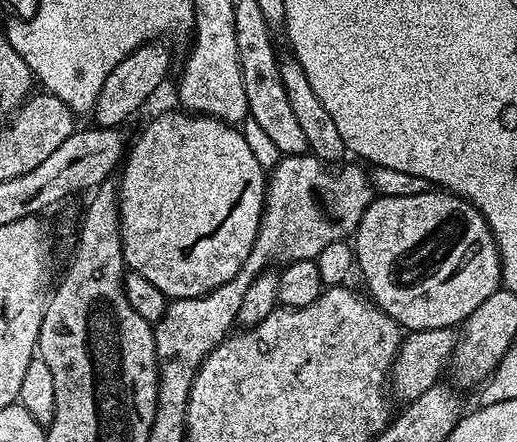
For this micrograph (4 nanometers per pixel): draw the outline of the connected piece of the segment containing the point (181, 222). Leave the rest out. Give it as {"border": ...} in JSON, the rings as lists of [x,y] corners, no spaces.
{"border":[[[184,109],[165,111],[157,115],[141,131],[137,140],[132,140],[124,158],[123,166],[119,171],[119,198],[121,200],[121,244],[126,268],[130,272],[145,277],[170,300],[199,299],[202,295],[209,295],[219,285],[231,281],[235,273],[247,261],[247,253],[257,240],[257,230],[261,224],[261,210],[265,208],[265,185],[267,182],[266,168],[261,168],[253,147],[240,135],[236,126],[223,122],[222,119],[213,119],[209,115],[190,113]]]}

